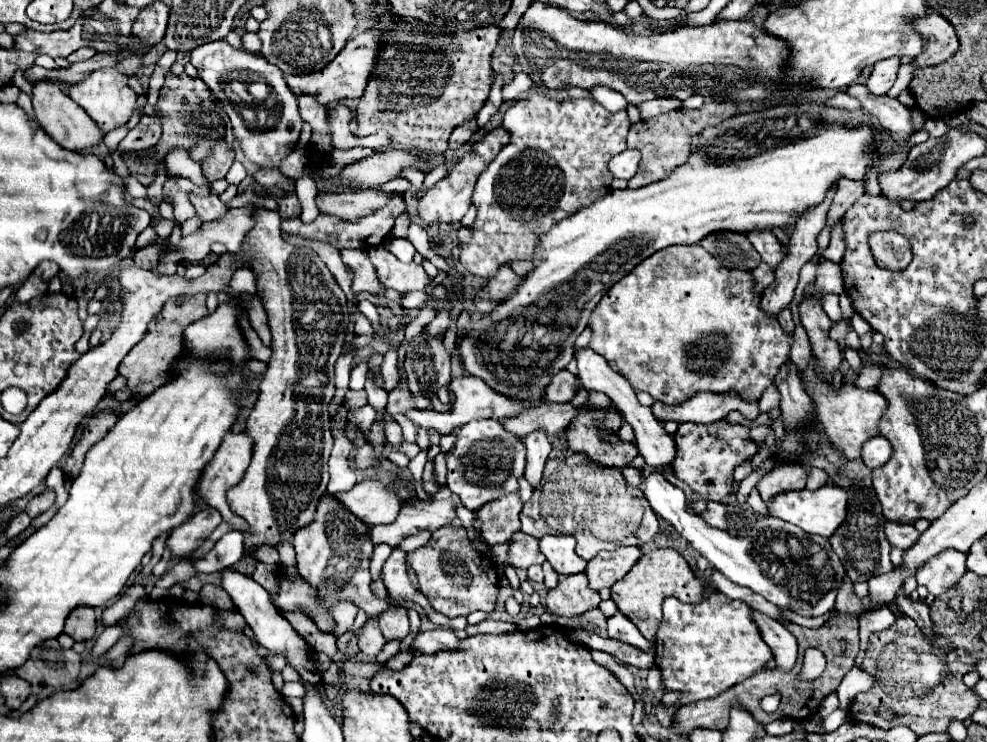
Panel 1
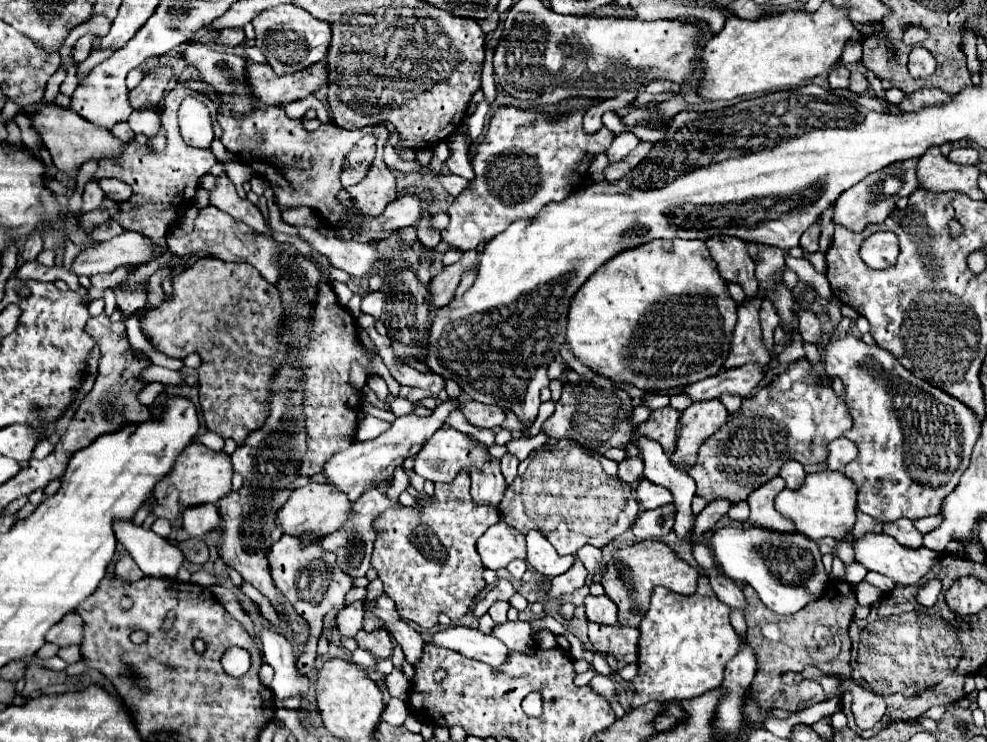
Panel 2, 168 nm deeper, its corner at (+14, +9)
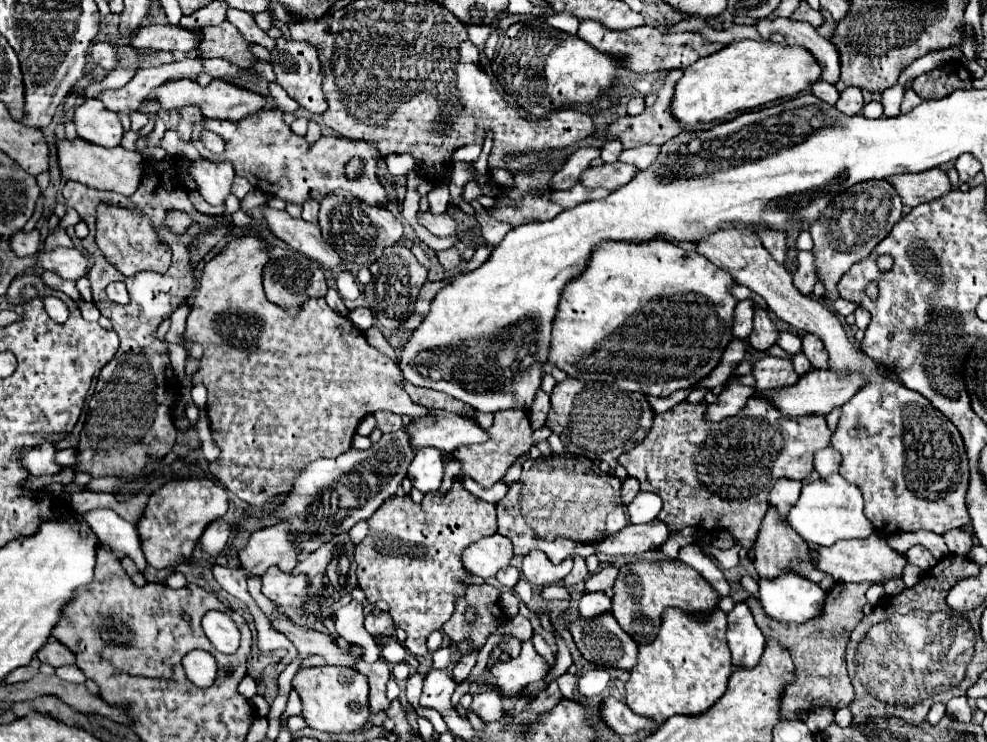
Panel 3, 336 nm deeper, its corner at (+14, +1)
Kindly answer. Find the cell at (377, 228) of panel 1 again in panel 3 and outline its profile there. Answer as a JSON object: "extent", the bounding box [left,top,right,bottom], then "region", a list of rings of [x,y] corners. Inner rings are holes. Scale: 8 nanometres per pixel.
{"extent":[202,109,388,207],"region":[[[264,109],[242,121],[218,121],[206,119],[202,127],[216,131],[226,141],[226,151],[218,155],[218,161],[230,161],[236,175],[248,179],[256,189],[278,197],[286,203],[304,205],[306,201],[322,201],[328,193],[352,187],[354,197],[372,207],[388,205],[388,189],[380,183],[376,167],[380,153],[372,141],[350,141],[340,137],[320,137],[316,143],[308,143],[304,137],[292,133],[284,123],[280,109]],[[350,157],[360,157],[366,163],[366,171],[360,179],[348,181],[344,177],[344,163]]]}

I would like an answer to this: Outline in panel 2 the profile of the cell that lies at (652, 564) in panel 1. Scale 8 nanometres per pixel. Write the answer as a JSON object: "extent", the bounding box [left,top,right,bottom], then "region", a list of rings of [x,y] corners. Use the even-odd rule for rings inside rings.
{"extent":[602,541,698,627],"region":[[[642,541],[620,549],[604,569],[602,585],[606,595],[618,605],[620,625],[638,627],[646,609],[650,607],[650,593],[654,587],[662,585],[680,595],[694,595],[698,585],[698,571],[682,561],[666,543],[662,541]]]}

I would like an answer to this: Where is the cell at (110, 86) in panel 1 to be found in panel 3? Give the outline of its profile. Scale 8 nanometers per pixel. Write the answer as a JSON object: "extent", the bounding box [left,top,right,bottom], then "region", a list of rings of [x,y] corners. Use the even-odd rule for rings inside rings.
{"extent":[74,99,124,147],"region":[[[84,99],[84,103],[74,111],[74,123],[78,137],[102,147],[120,145],[124,135],[120,117],[108,111],[100,99]]]}

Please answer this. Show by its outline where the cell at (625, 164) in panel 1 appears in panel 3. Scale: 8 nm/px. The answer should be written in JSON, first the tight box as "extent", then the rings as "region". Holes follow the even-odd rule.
{"extent":[618,145,660,169],"region":[[[642,145],[642,147],[636,147],[636,149],[622,149],[622,153],[618,155],[618,161],[632,163],[638,169],[646,169],[654,161],[658,151],[660,151],[660,147],[656,147],[656,145]]]}

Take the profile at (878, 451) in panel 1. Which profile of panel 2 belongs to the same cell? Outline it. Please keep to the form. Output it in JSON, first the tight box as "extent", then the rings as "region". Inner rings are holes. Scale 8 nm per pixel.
{"extent":[826,437,858,471],"region":[[[838,437],[836,441],[830,441],[828,445],[828,459],[826,459],[826,469],[828,471],[842,471],[846,463],[854,461],[858,455],[858,449],[852,441],[846,437]]]}

